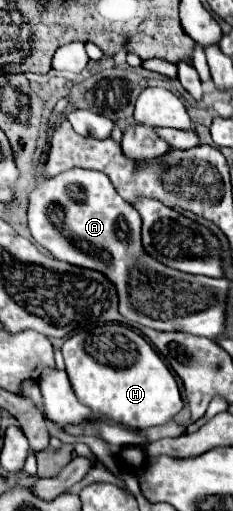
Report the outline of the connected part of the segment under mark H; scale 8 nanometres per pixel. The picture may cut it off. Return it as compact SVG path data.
M108 323L94 333L76 333L62 345L62 355L78 401L90 407L96 417L110 417L130 429L148 429L172 421L184 407L174 375L134 329Z

